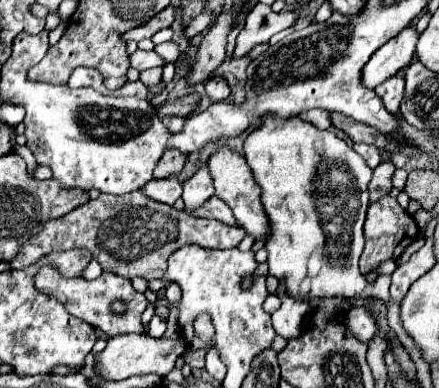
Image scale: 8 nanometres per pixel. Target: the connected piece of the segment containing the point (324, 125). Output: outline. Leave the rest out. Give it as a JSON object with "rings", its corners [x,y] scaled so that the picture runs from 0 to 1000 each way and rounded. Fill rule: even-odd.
{"rings":[[[708,281],[699,291],[686,296],[690,312],[704,312],[708,322],[722,322],[722,332],[749,332],[754,327],[754,312],[745,307],[749,286],[736,286],[736,281]]]}

